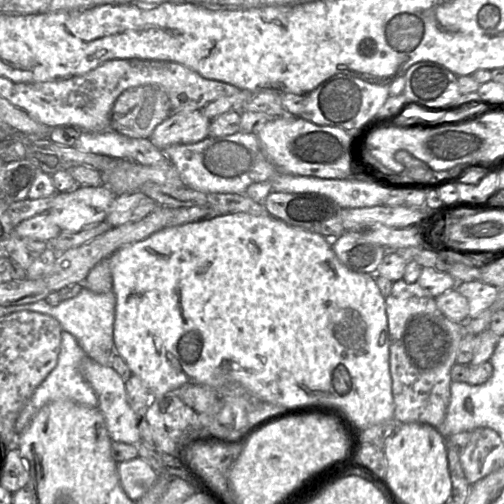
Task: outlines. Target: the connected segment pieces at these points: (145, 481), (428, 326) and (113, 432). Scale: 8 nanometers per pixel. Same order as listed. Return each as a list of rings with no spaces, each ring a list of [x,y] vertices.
[[[140,456],[119,462],[118,471],[122,487],[133,501],[141,498],[158,479],[158,473]]]
[[[403,279],[393,282],[391,293],[385,298],[385,307],[390,335],[389,365],[394,419],[398,424],[419,422],[438,428],[444,422],[450,402],[451,369],[457,363],[459,344],[466,335],[465,323],[448,319],[438,309],[434,297],[417,282],[406,283]]]
[[[85,356],[80,363],[80,372],[84,379],[92,386],[99,399],[99,409],[104,415],[106,426],[112,441],[135,444],[141,439],[139,432],[140,415],[135,412],[127,399],[125,381],[111,366],[104,366],[89,356]]]

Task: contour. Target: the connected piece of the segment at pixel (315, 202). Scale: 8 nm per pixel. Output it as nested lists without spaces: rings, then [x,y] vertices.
[[[271,191],[263,205],[270,216],[318,233],[328,240],[338,238],[345,232],[341,220],[343,208],[319,194]]]

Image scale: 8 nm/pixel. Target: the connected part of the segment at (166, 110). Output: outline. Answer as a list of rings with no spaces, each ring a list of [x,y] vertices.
[[[157,85],[135,86],[116,100],[111,113],[111,130],[130,138],[149,138],[155,128],[172,114],[171,101]]]

